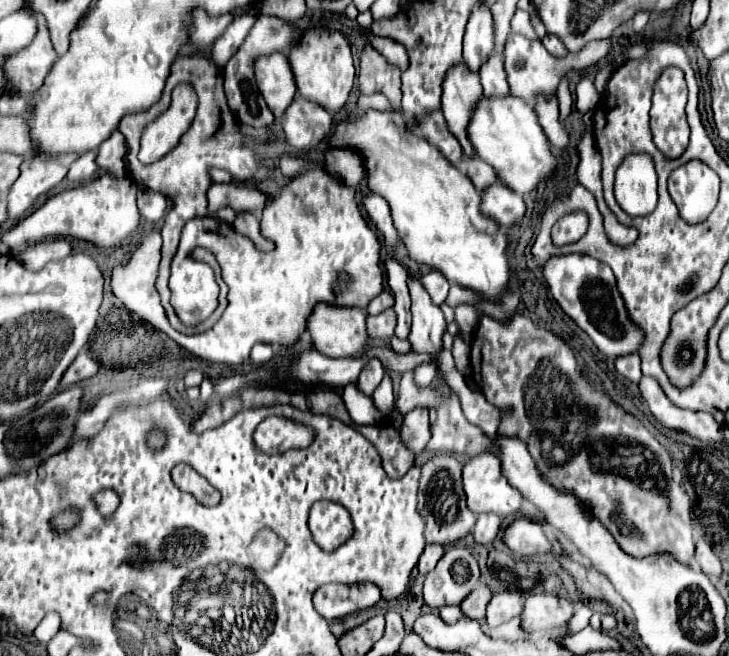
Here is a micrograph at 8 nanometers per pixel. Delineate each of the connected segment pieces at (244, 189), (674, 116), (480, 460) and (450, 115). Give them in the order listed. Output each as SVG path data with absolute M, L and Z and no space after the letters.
M214 183L208 191L208 211L218 211L220 207L232 207L236 213L240 211L262 211L270 195L250 187L250 185L218 185Z
M666 67L662 75L658 77L658 83L654 85L654 95L652 95L652 109L650 109L650 129L652 129L652 139L654 145L666 155L666 159L676 159L684 153L688 145L688 123L686 123L686 81L684 73L678 71L678 67Z
M480 453L472 459L466 461L462 469L462 483L464 483L464 493L466 493L466 505L474 513L496 513L500 517L514 517L518 513L522 493L514 491L510 483L506 483L506 477L502 475L502 463L496 455L492 453Z
M464 61L454 63L454 67L446 71L446 79L442 83L442 113L466 155L474 155L474 149L466 137L466 125L480 97L482 85L478 81L478 75L474 75L474 71L470 71Z

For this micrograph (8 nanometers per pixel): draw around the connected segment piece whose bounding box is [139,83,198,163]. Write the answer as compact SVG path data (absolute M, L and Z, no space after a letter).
M182 83L172 91L170 109L150 123L140 138L142 162L155 162L178 145L178 139L190 129L198 109L198 95L190 83Z

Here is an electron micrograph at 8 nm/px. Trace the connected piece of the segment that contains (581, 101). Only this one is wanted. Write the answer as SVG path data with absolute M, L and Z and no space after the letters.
M584 77L576 87L576 109L580 113L588 113L596 107L598 99L600 99L600 93L596 91L594 83L588 77Z

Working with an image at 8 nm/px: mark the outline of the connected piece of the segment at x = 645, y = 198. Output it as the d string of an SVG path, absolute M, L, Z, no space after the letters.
M630 155L624 159L616 173L614 195L618 205L628 215L648 215L654 211L656 193L656 171L650 155Z

